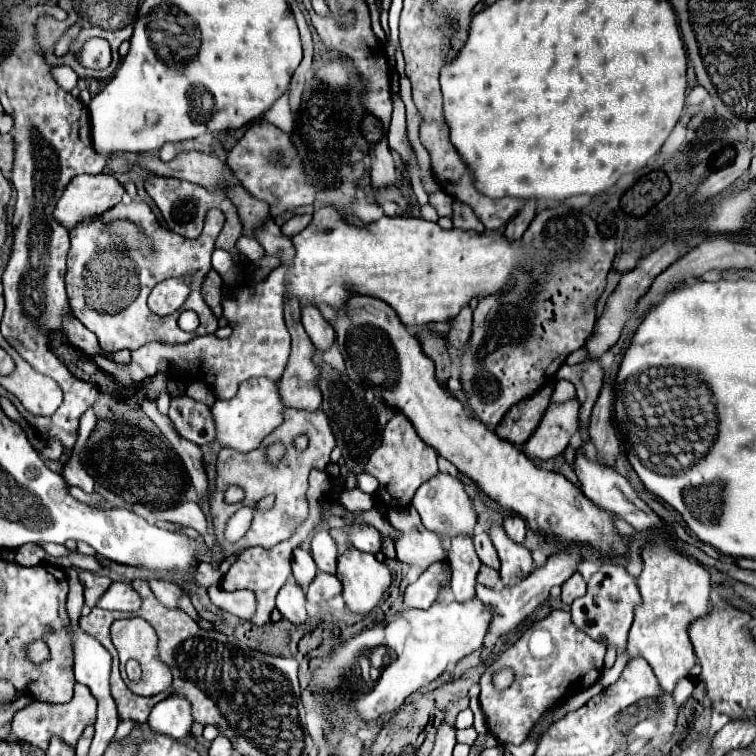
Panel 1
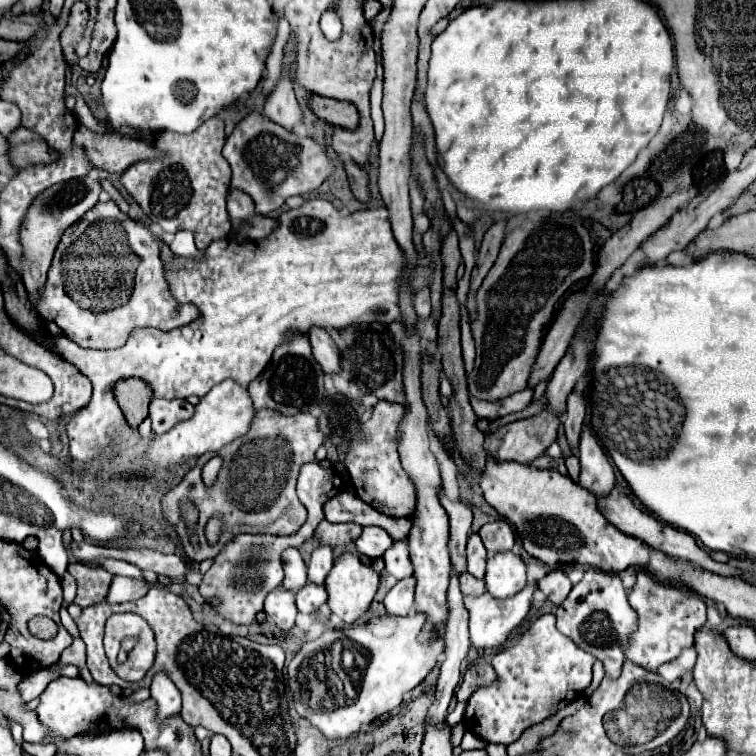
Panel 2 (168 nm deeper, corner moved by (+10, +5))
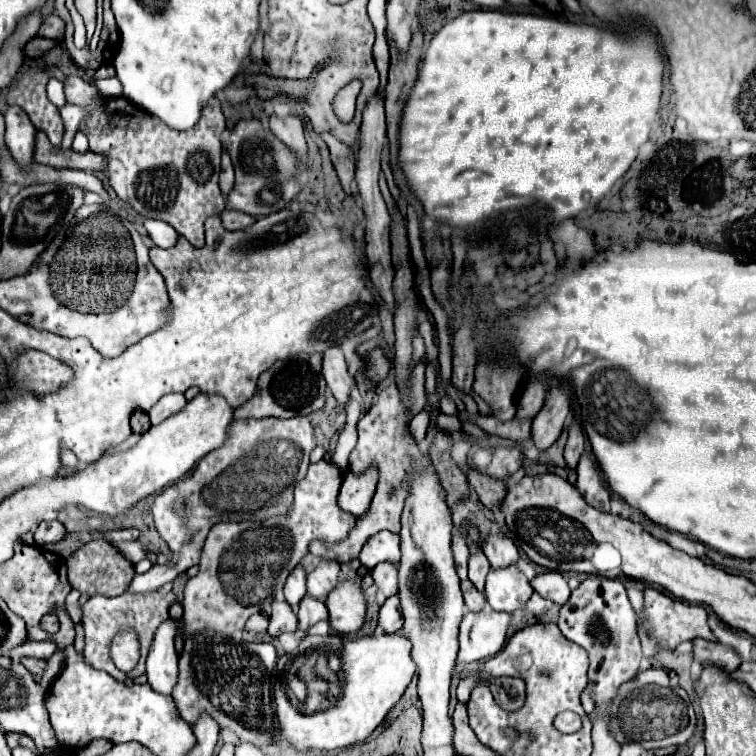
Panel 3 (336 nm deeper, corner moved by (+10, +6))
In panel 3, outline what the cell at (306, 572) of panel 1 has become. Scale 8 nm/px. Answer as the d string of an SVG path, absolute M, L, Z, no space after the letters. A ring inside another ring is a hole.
M296 566L296 570L292 570L292 574L288 576L284 586L284 596L294 610L298 608L300 600L306 596L306 572L302 566Z

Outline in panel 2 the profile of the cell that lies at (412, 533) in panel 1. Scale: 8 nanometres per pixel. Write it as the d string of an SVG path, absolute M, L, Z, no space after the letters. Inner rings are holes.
M396 541L386 553L384 553L384 563L386 571L394 575L396 579L404 579L412 575L412 561L410 561L410 551L408 551L408 541Z

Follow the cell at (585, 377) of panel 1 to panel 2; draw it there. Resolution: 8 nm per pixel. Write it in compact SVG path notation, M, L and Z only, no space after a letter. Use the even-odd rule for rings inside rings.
M572 391L568 397L568 407L564 411L564 429L566 429L566 437L572 449L578 447L578 439L580 439L580 429L584 423L584 397L580 391Z

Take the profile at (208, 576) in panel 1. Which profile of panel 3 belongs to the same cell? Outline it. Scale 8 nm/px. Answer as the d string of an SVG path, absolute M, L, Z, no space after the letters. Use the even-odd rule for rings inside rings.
M138 540L136 542L132 542L132 544L116 544L118 548L120 548L120 552L130 560L130 562L140 562L142 558L146 558L146 554L150 552L144 544L140 544Z

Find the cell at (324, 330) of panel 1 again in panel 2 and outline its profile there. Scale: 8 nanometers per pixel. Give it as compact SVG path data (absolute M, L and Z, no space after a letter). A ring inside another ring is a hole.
M312 327L308 331L308 339L312 345L312 353L316 361L322 365L324 373L338 373L340 371L340 351L336 343L330 339L326 329Z

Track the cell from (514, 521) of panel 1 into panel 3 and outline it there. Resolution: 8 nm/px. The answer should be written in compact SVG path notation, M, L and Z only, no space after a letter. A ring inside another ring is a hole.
M490 534L484 544L482 544L482 550L490 562L492 568L506 568L510 564L516 564L518 562L518 550L514 546L514 542L506 536L494 536Z

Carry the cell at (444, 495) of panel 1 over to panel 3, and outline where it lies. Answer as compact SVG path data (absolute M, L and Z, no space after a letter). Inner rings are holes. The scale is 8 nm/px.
M458 530L452 534L452 554L454 554L454 564L460 580L466 580L466 564L468 564L470 550L466 546L466 538Z

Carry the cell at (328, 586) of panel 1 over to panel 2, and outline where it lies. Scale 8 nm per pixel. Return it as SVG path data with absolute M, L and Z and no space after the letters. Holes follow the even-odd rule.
M306 583L296 593L296 605L298 605L298 611L302 611L302 613L316 611L322 603L326 603L326 599L328 599L328 593L326 593L324 585L316 585L316 583Z

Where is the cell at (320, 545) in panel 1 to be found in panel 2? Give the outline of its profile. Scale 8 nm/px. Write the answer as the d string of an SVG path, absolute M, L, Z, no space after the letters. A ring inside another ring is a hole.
M318 545L312 551L312 559L308 563L308 581L322 585L326 575L330 573L334 565L334 555L332 555L332 547L328 545Z

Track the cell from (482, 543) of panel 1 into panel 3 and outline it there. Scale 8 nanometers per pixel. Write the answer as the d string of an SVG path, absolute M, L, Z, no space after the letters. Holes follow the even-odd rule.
M478 550L476 554L470 556L468 578L476 586L476 590L480 590L480 592L484 592L484 582L486 582L488 570L490 570L490 566L488 566L488 560L484 558L484 552L482 550Z

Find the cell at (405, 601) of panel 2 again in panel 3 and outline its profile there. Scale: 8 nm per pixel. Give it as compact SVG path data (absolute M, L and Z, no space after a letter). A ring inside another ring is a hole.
M390 596L384 606L380 608L378 614L378 630L386 634L394 634L402 628L402 618L400 618L400 600L396 596Z

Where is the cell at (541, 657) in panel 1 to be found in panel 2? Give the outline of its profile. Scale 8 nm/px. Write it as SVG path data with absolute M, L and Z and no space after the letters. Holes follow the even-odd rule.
M554 615L538 617L514 647L494 655L492 667L498 679L470 695L464 727L488 743L514 743L522 731L564 709L590 685L594 661L594 655L582 651L556 629Z

